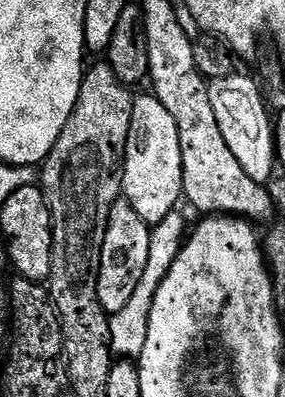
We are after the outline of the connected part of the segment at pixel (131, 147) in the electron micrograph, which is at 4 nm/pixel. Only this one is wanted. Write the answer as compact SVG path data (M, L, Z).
M147 95L147 97L133 98L130 106L130 130L126 132L126 143L124 152L120 157L120 181L122 177L122 189L125 200L130 202L130 206L144 219L151 223L153 219L162 217L165 205L170 205L170 201L175 201L176 195L182 197L182 160L180 159L180 141L176 131L176 123L168 111L164 111L164 103L160 103L157 97Z

